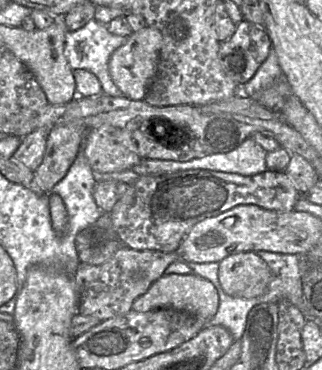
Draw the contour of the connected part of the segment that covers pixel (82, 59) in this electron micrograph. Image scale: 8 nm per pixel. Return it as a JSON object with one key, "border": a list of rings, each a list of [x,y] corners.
{"border":[[[93,18],[82,28],[66,32],[64,52],[73,71],[90,71],[98,78],[102,92],[110,96],[125,97],[112,81],[109,60],[126,39],[112,34],[105,24]]]}

